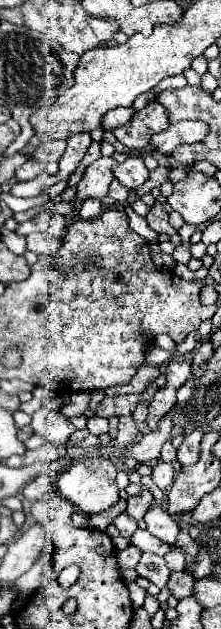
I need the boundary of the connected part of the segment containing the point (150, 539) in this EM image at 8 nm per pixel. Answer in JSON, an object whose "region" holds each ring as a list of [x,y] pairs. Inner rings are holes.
{"region":[[[137,529],[131,537],[131,543],[139,547],[143,553],[155,553],[155,555],[165,555],[171,549],[171,545],[157,541],[157,537],[153,537],[147,529]]]}

